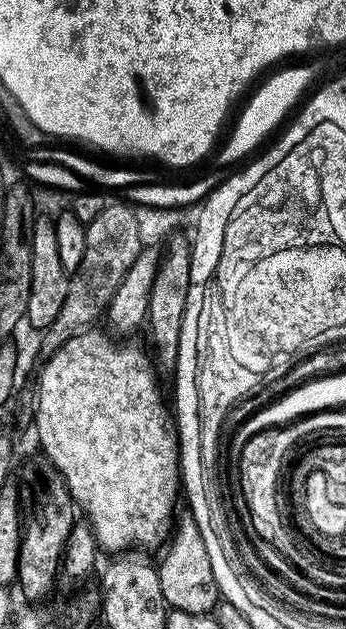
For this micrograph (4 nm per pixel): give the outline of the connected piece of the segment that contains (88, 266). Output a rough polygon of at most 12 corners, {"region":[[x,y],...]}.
{"region":[[130,204],[87,225],[44,358],[102,318],[145,247]]}

